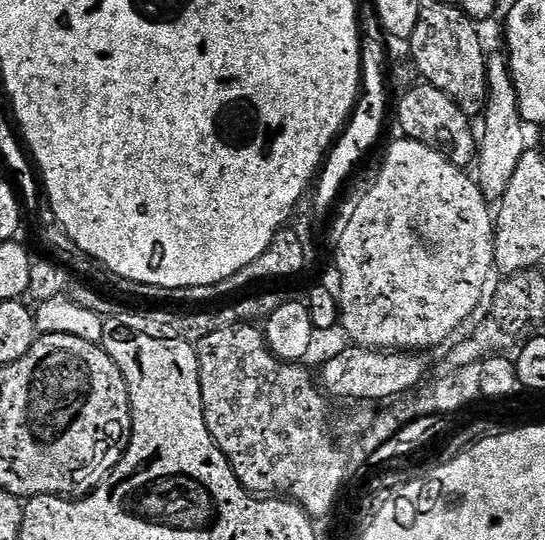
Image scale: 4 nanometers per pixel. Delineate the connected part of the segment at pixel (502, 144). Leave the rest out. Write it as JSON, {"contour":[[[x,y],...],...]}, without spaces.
{"contour":[[[491,55],[486,62],[486,86],[488,95],[482,128],[480,124],[480,139],[476,153],[476,183],[487,201],[497,201],[508,190],[508,182],[512,182],[512,174],[516,174],[516,166],[520,158],[528,151],[526,144],[527,129],[522,123],[522,115],[518,109],[516,86],[510,76],[510,66],[505,55]]]}

